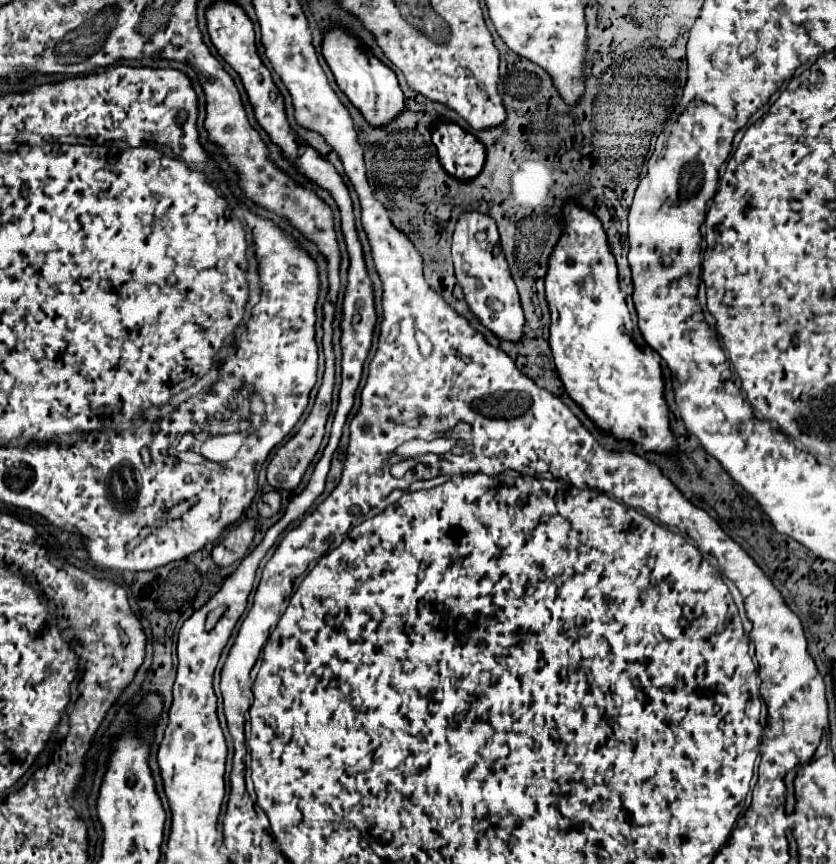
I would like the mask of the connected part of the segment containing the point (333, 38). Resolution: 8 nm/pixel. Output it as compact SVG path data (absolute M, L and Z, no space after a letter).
M329 24L323 30L323 58L327 60L337 86L347 94L351 104L361 110L369 124L387 124L405 108L403 92L399 88L395 72L385 66L347 26Z

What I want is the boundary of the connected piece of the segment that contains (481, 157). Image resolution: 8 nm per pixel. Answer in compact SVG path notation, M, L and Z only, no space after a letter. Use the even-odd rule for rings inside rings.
M443 118L433 122L431 134L441 166L445 166L451 176L459 180L471 180L481 172L485 162L485 146L477 136Z

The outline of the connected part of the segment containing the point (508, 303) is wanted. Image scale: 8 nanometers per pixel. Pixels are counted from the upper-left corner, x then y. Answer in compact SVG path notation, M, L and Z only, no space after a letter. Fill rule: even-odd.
M463 212L455 224L451 254L457 282L461 284L465 300L473 314L499 338L519 340L523 336L525 324L523 308L519 304L519 292L509 274L509 266L503 256L499 232L493 218L483 212ZM475 280L479 280L479 284Z

